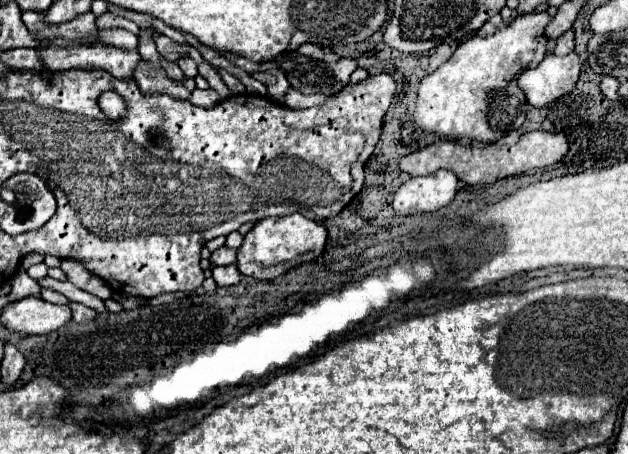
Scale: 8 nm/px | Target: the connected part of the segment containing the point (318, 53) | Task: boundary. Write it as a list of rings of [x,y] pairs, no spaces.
[[[306,43],[302,44],[300,48],[296,50],[294,56],[297,57],[299,55],[304,55],[315,60],[324,60],[325,54],[326,53],[322,47]]]

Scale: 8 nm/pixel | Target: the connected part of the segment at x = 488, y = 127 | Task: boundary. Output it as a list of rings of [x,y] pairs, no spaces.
[[[528,12],[524,16],[516,16],[506,26],[498,28],[494,34],[486,38],[470,36],[468,40],[464,40],[456,48],[452,58],[448,58],[438,70],[434,70],[420,82],[414,122],[422,130],[440,134],[446,140],[468,138],[476,142],[496,142],[510,130],[518,130],[526,120],[526,96],[516,82],[520,72],[534,68],[544,60],[546,52],[544,48],[540,48],[540,40],[548,40],[544,28],[550,24],[550,20],[552,16],[548,12]]]

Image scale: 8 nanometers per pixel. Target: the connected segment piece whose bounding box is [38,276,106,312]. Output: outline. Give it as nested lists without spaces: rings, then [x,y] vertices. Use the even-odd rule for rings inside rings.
[[[46,276],[46,278],[40,278],[38,284],[40,284],[40,288],[48,288],[48,290],[56,290],[56,292],[64,294],[70,302],[80,302],[80,304],[96,310],[96,312],[106,312],[104,302],[102,302],[100,298],[96,298],[96,296],[92,296],[92,294],[76,288],[76,286],[70,284],[68,280],[66,280],[66,282],[58,282],[58,280],[52,280],[52,278]]]

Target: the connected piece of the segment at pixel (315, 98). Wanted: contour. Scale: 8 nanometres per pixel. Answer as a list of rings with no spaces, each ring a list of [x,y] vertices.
[[[288,88],[288,92],[284,94],[284,104],[286,104],[288,108],[296,108],[296,110],[322,104],[324,100],[326,100],[326,95],[324,94],[306,95],[302,94],[300,90],[296,90],[296,88]]]

